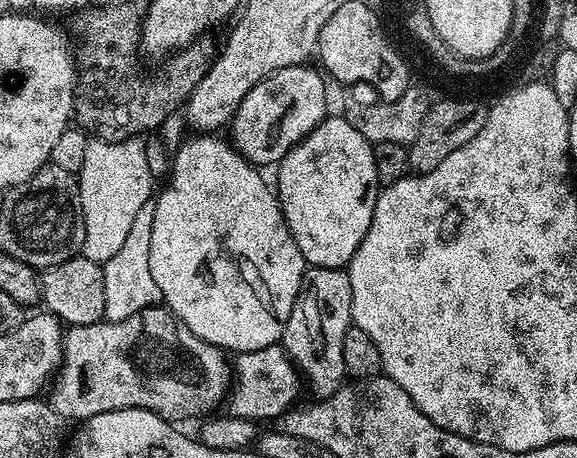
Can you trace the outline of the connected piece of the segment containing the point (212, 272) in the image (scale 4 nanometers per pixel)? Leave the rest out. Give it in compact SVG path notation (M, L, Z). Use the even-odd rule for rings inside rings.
M195 133L192 139L187 139L175 151L175 160L171 163L171 180L167 188L157 195L156 212L153 218L153 233L149 240L149 270L157 281L157 287L162 295L162 302L168 311L176 315L182 323L197 337L215 347L223 348L227 353L241 351L256 351L265 349L269 345L279 343L283 338L283 330L287 328L289 317L293 313L293 305L297 301L299 291L303 287L303 273L305 264L301 249L293 241L293 233L289 233L289 225L279 208L279 196L269 184L263 180L264 172L250 164L226 138L218 139L215 133Z

